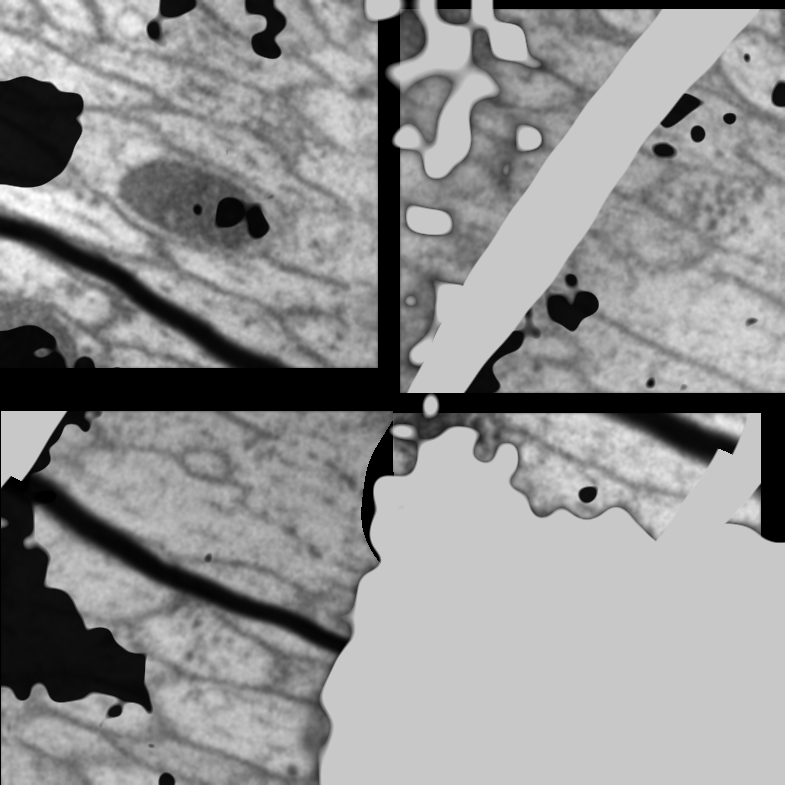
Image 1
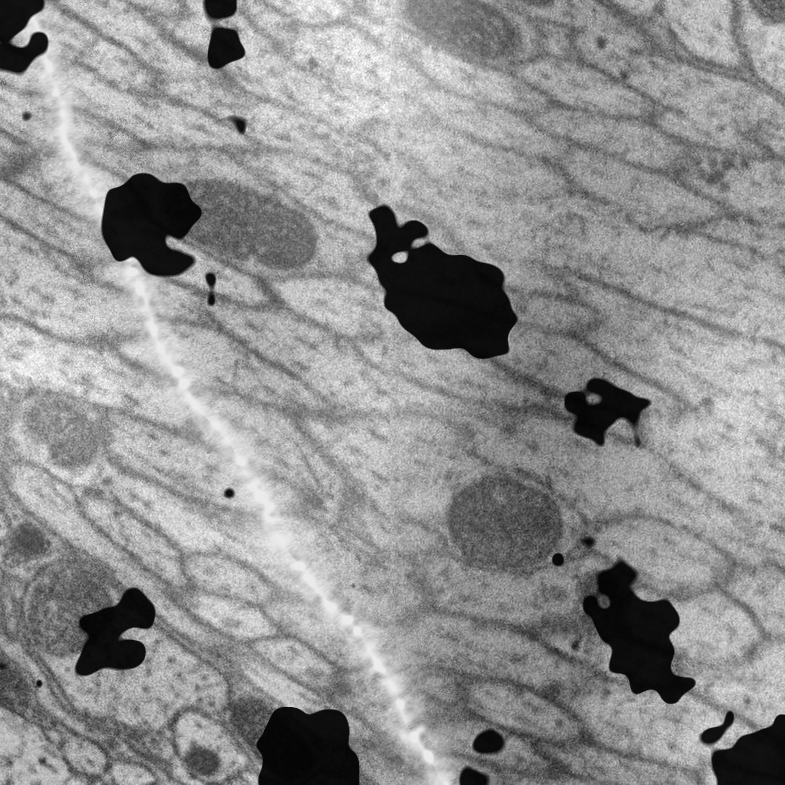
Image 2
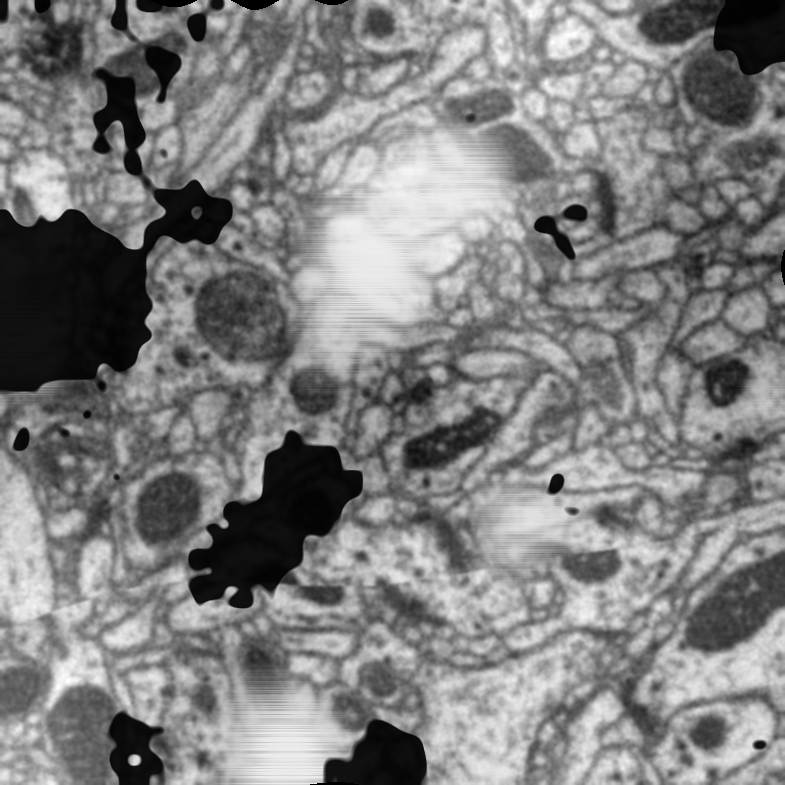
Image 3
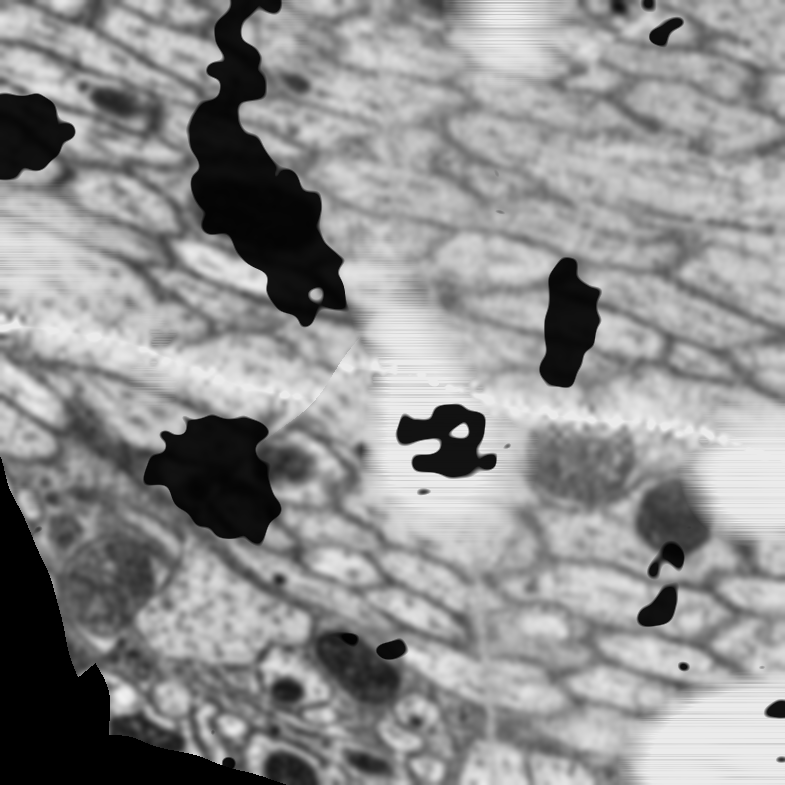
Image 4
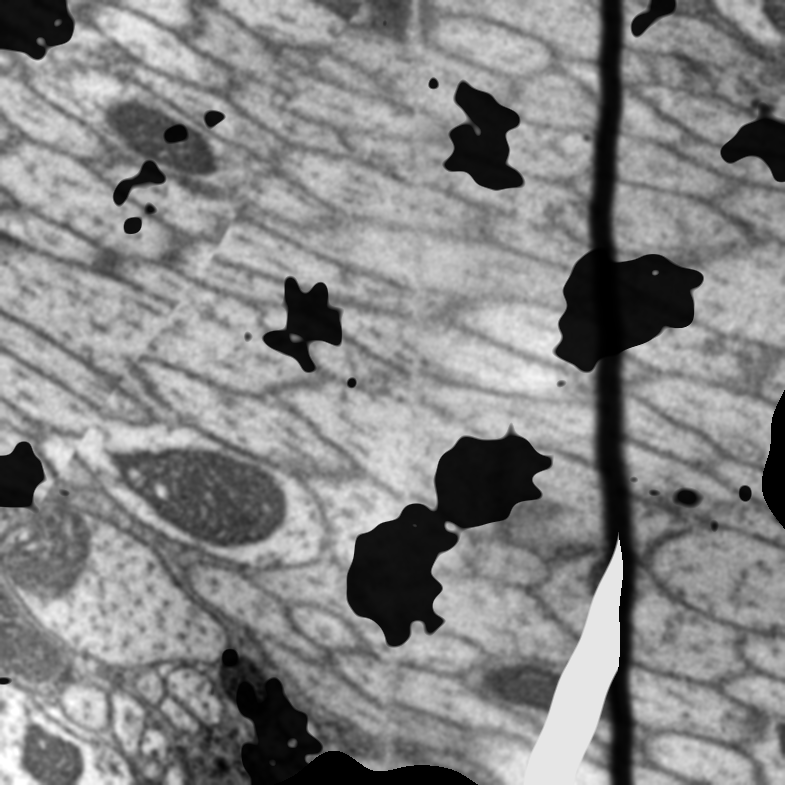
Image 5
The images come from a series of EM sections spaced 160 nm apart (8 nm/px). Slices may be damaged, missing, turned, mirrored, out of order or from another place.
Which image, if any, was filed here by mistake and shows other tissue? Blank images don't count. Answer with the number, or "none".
3

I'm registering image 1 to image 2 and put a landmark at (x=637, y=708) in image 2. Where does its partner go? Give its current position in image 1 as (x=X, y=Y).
(x=275, y=723)

